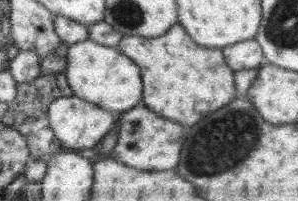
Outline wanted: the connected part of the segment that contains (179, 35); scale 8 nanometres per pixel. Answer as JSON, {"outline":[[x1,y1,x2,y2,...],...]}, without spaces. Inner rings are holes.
{"outline":[[181,24,173,25,164,35,154,38,143,36,122,36,117,47,122,54,131,58,140,69,143,83,141,103,161,117,172,119,177,123,195,125,205,115,217,111,225,103,229,103,237,95,234,83,234,71,227,65,221,48,203,47,193,41,193,38,185,32],[199,103,205,103,205,107,195,109]]}

